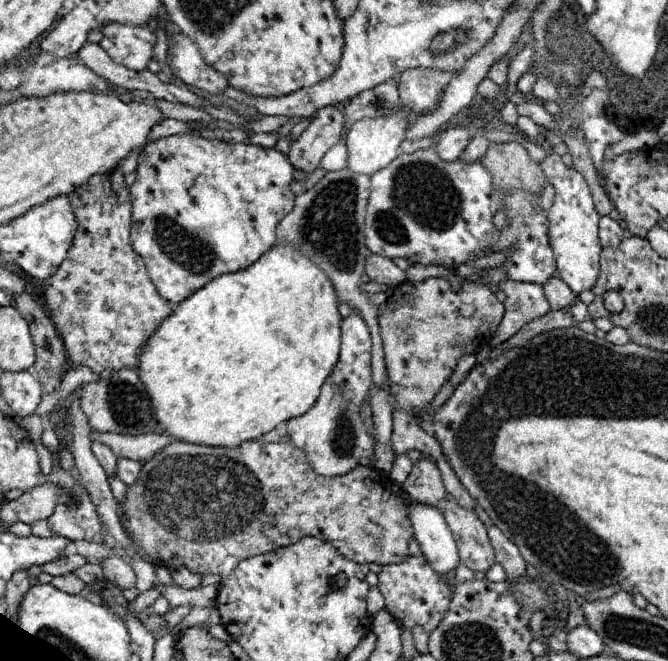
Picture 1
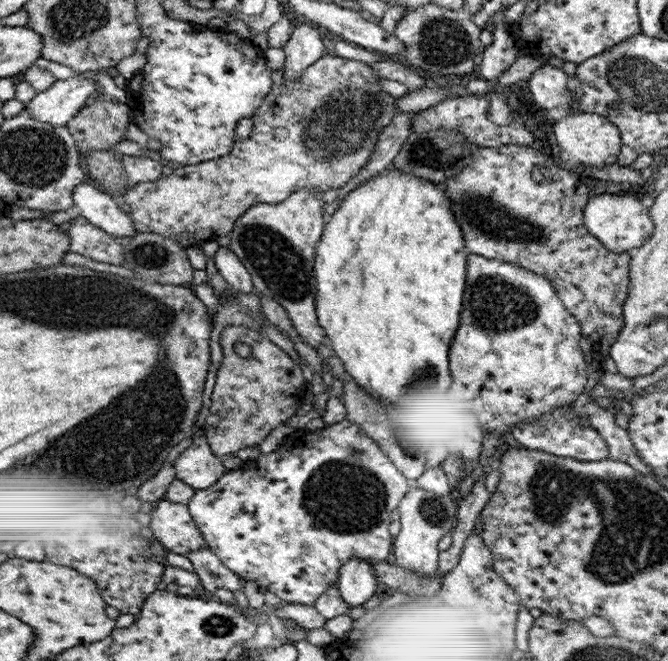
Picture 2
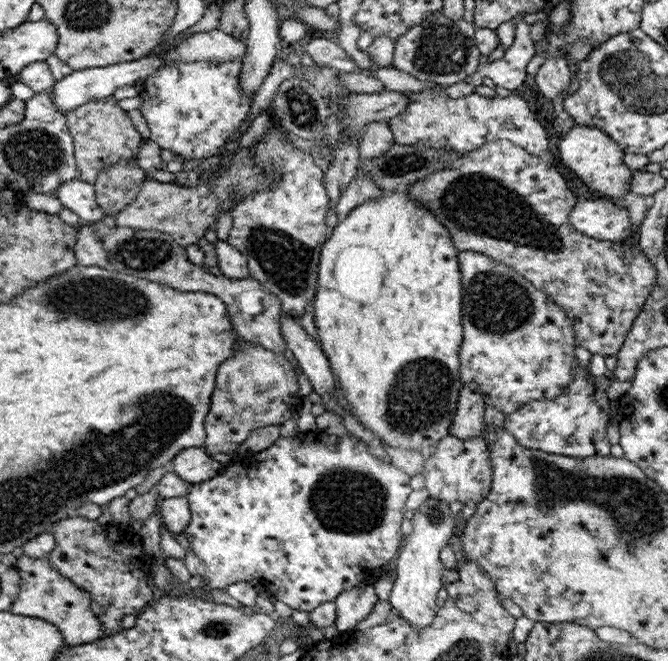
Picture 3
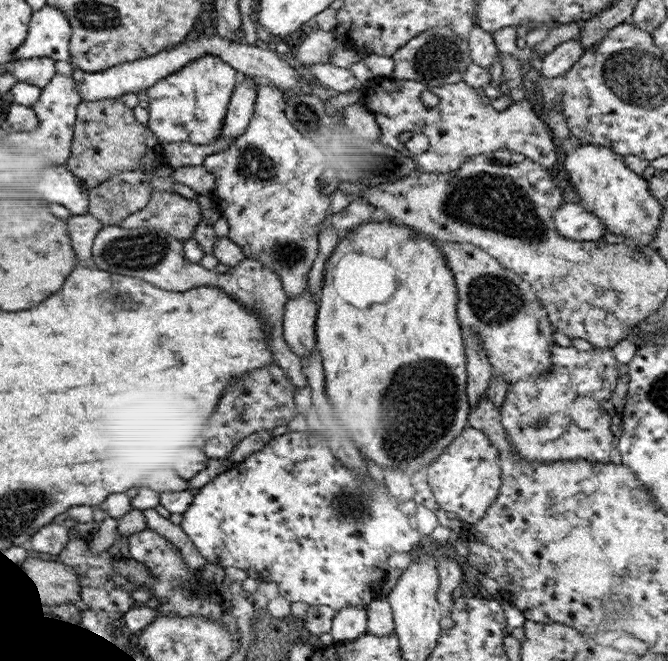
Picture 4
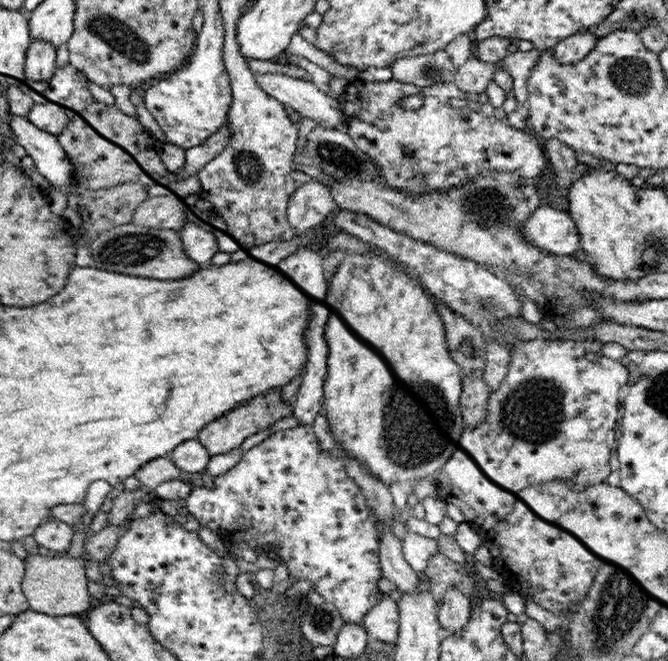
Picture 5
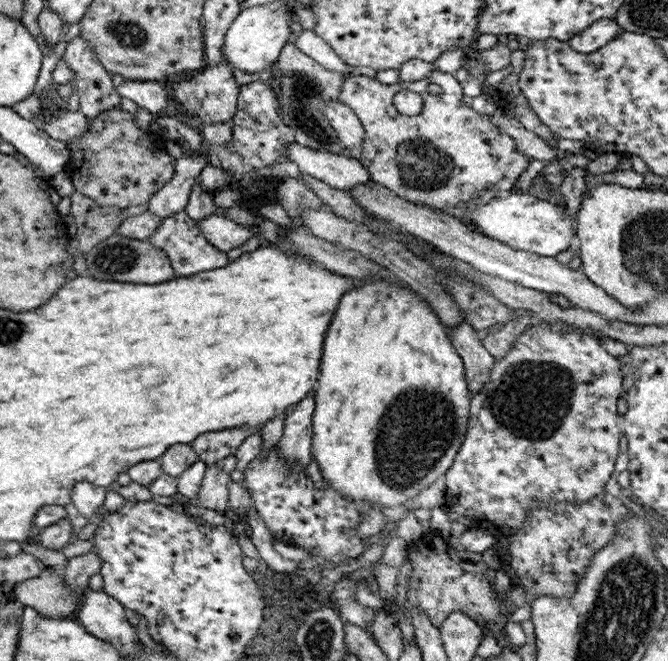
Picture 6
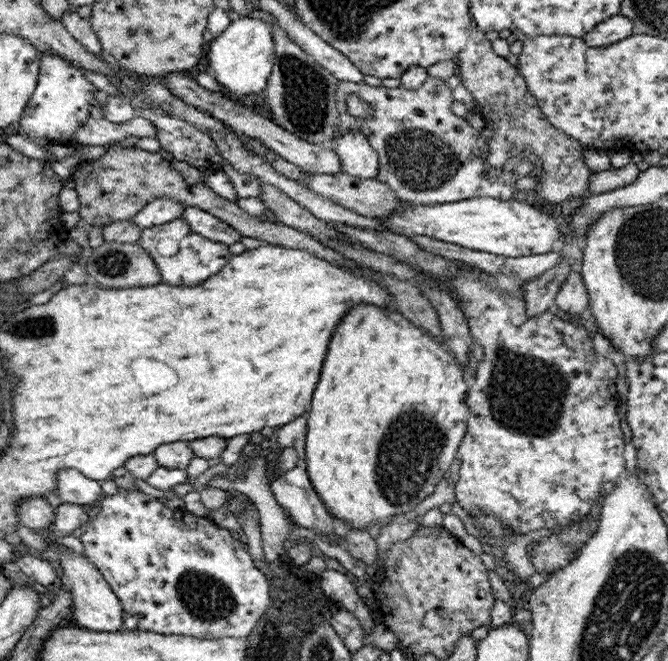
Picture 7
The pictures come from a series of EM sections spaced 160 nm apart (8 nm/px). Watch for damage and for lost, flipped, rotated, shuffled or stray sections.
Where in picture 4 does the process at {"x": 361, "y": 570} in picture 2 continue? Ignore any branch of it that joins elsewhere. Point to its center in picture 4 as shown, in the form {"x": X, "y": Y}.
{"x": 351, "y": 623}

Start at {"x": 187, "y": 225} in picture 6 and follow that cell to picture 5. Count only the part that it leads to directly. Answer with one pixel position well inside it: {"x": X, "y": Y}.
{"x": 201, "y": 245}

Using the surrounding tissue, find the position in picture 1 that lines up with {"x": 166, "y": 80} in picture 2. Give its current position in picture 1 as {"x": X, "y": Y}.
{"x": 316, "y": 632}

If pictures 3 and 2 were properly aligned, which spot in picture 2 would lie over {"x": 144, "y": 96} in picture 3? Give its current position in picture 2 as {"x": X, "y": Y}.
{"x": 144, "y": 96}

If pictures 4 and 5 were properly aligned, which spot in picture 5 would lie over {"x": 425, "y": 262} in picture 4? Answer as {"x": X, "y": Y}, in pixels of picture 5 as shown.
{"x": 418, "y": 272}

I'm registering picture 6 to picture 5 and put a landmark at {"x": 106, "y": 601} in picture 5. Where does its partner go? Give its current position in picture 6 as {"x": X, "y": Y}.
{"x": 104, "y": 603}

